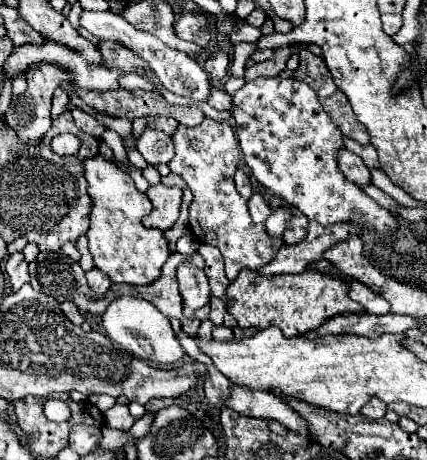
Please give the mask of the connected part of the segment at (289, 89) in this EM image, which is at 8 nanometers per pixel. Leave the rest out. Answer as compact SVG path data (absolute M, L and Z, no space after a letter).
M258 77L254 81L248 81L242 89L234 93L232 115L236 119L238 145L246 157L248 167L252 169L252 175L260 185L300 209L308 219L314 219L322 225L332 225L338 221L356 221L360 225L366 225L368 229L378 231L378 203L372 201L358 185L350 183L340 171L338 151L344 149L344 135L340 127L332 121L332 117L324 111L312 87L298 79Z

